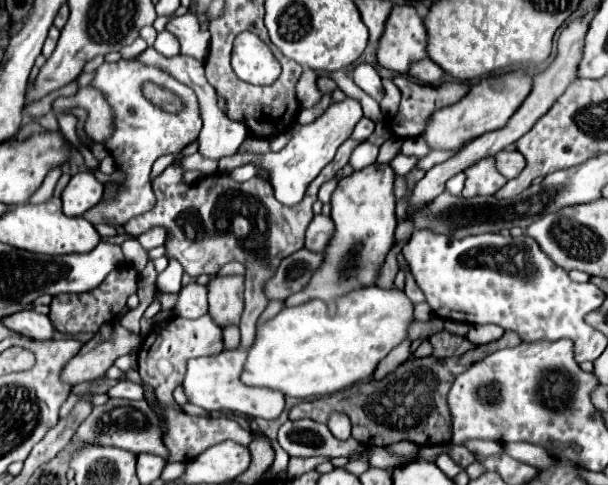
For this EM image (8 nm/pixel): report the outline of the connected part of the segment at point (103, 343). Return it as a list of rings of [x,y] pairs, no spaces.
[[[110,322],[102,326],[90,342],[82,346],[74,360],[62,370],[62,380],[68,384],[92,382],[106,374],[116,358],[138,350],[142,336],[126,330],[120,322]]]

